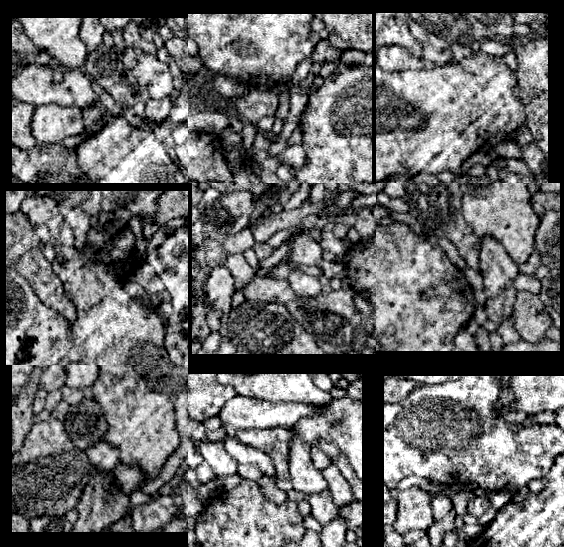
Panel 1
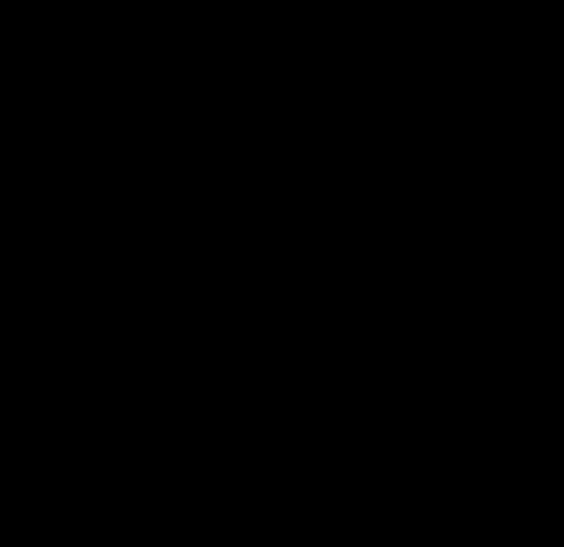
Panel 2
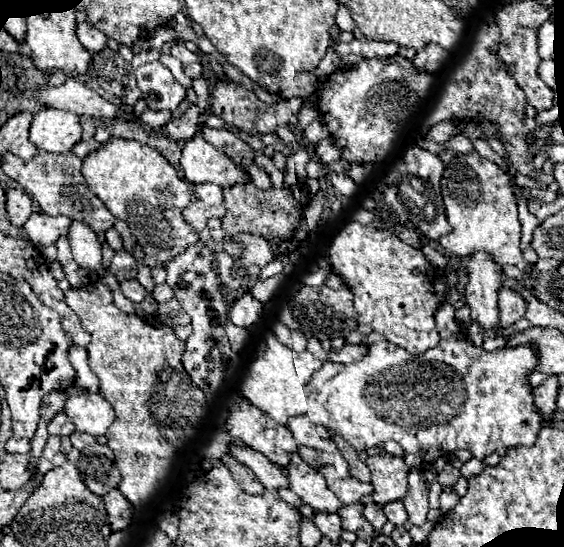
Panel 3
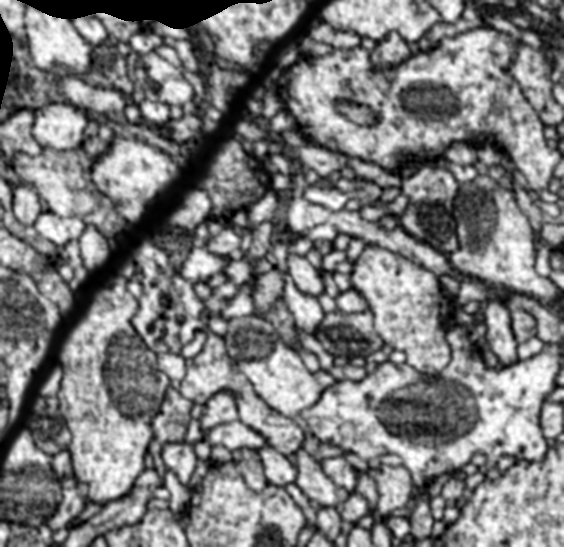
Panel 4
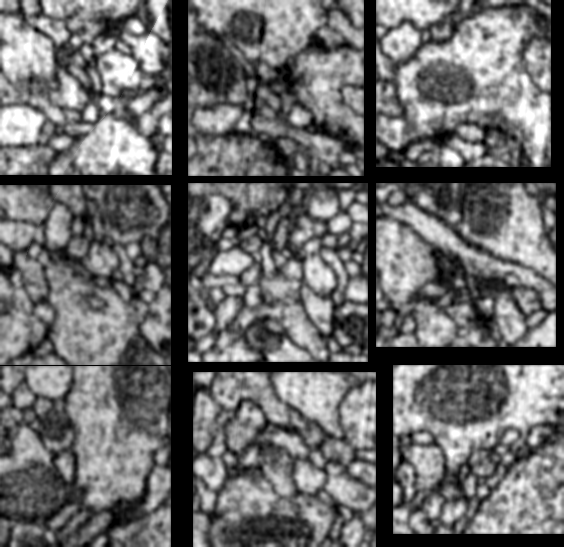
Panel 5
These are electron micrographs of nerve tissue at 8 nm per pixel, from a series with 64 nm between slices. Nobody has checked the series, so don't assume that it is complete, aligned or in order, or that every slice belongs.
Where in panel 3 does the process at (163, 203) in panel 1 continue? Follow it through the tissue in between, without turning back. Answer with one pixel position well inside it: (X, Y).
(198, 214)

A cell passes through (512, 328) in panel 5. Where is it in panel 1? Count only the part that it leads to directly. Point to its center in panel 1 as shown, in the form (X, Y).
(499, 273)

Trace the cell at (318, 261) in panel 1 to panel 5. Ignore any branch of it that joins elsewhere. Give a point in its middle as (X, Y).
(319, 276)

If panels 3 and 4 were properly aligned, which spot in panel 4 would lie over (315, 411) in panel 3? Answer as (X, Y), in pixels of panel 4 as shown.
(326, 427)

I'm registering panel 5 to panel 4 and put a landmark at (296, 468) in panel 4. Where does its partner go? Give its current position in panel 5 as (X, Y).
(323, 471)

